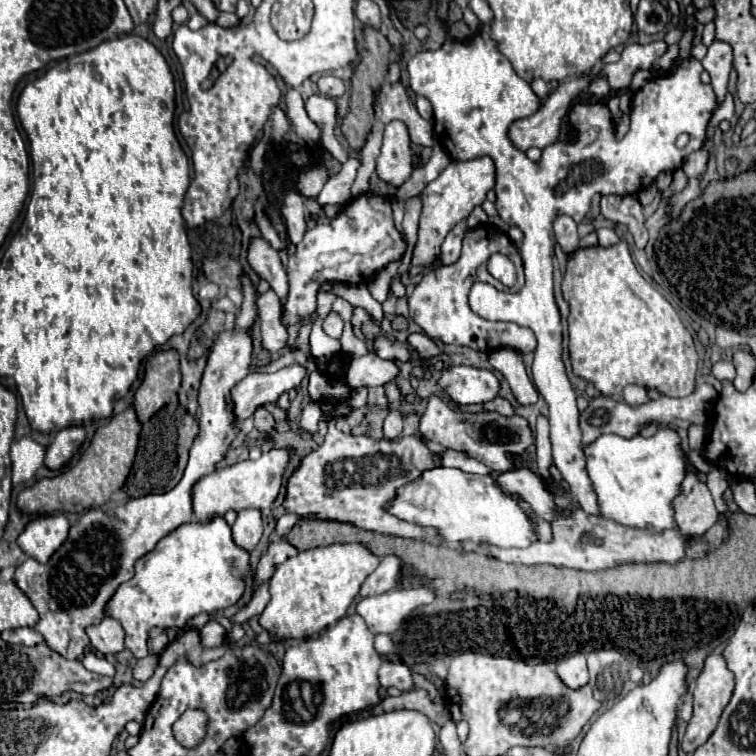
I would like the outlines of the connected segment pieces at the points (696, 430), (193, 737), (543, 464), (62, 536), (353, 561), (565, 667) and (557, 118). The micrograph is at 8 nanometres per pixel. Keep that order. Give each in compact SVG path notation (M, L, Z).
M691 425L688 429L688 443L692 450L701 449L705 441L704 426Z
M187 710L174 723L173 733L176 740L187 748L195 748L203 742L203 734L207 734L207 714L203 710Z
M545 416L537 418L535 428L535 444L537 444L537 468L543 478L549 478L549 466L551 466L551 442L549 442L549 422Z
M63 514L41 516L25 526L23 534L17 538L17 544L27 556L43 564L55 554L55 550L59 550L59 546L67 540L67 534L69 520Z
M333 544L333 546L325 546L325 548L311 548L311 550L299 552L297 556L287 558L271 576L271 580L269 580L271 600L265 606L263 614L259 616L259 624L269 632L273 642L309 638L345 616L345 612L351 606L351 602L355 600L363 580L377 566L379 566L379 558L373 556L363 544Z
M573 654L569 658L563 658L561 662L557 662L555 672L559 674L559 678L571 686L571 688L579 688L585 686L589 680L587 674L587 664L585 664L585 656L583 654Z
M579 76L573 82L563 82L551 96L545 100L545 104L529 118L515 120L509 126L509 138L519 150L527 150L531 146L545 148L553 144L559 138L559 128L563 116L569 112L571 102L587 92L587 82L591 76Z

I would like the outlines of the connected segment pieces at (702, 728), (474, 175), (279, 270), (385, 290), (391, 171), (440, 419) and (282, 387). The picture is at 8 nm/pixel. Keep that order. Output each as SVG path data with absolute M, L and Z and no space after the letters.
M709 654L707 660L705 660L703 670L701 670L697 682L695 682L695 690L693 690L693 698L695 698L695 702L693 702L693 716L691 716L689 724L687 724L685 736L683 736L683 740L681 740L681 750L683 750L683 752L695 752L701 744L707 742L707 738L713 734L713 730L715 730L715 726L717 726L717 720L719 720L723 708L725 708L725 706L729 704L729 700L731 700L733 686L735 686L733 674L729 672L729 668L727 668L723 656L719 656L719 654Z
M485 156L469 162L453 160L433 182L425 186L425 190L421 192L423 212L419 218L419 236L413 248L411 268L409 268L411 278L421 274L425 268L433 266L435 260L439 260L443 238L453 230L455 224L465 220L477 204L485 200L485 194L493 188L493 184L495 184L495 166L491 158Z
M251 238L247 248L247 262L257 272L259 278L267 280L281 300L287 298L287 272L281 264L279 252L265 238Z
M395 260L395 262L389 262L383 270L379 270L375 274L375 278L369 282L369 292L371 296L377 300L377 302L385 302L387 296L389 296L389 286L391 286L391 280L397 276L397 270L399 270L399 264L401 260Z
M393 120L385 126L381 154L377 158L377 176L399 188L413 172L413 152L409 148L409 134L403 122Z
M431 396L429 404L419 420L419 432L423 438L443 444L445 448L467 452L469 456L481 460L485 466L489 466L495 472L509 470L513 462L507 458L507 454L523 454L533 444L533 434L529 430L529 424L521 416L501 416L497 412L481 412L481 414L463 414L451 410L441 398Z
M299 364L287 366L275 374L261 374L261 372L247 374L247 378L243 378L231 390L235 422L251 418L257 406L275 402L285 390L295 388L305 374L307 374L305 368Z

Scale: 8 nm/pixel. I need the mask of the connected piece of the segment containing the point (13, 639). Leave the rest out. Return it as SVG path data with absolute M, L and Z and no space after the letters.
M17 628L17 630L9 630L7 636L7 642L11 644L21 644L21 646L35 646L39 642L43 642L43 636L39 632L35 632L33 628Z

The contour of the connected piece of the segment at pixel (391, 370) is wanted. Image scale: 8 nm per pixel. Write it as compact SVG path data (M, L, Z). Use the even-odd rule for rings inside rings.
M369 352L365 356L353 358L349 362L345 380L351 388L359 388L359 386L383 386L387 382L391 382L393 378L397 378L399 370L395 366L395 362L391 360L383 360L379 358L375 352Z

